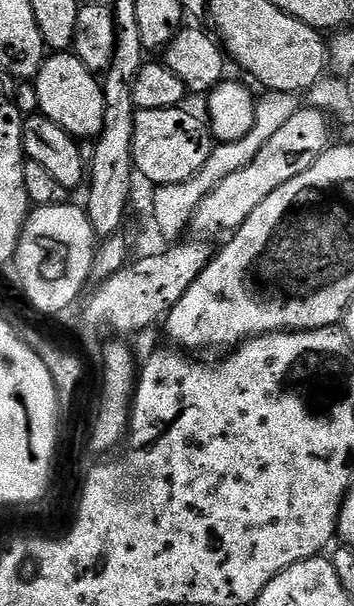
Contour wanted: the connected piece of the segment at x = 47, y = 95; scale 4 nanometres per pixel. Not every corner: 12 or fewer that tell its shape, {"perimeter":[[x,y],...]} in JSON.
{"perimeter":[[51,53],[33,80],[38,110],[80,141],[101,133],[100,76]]}

